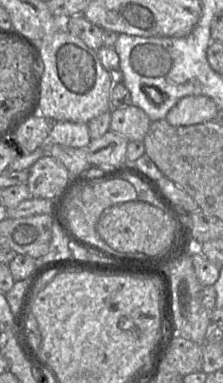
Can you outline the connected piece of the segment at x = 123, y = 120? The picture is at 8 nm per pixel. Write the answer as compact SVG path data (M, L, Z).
M133 105L111 110L110 131L125 137L128 141L143 141L151 120L146 113Z

